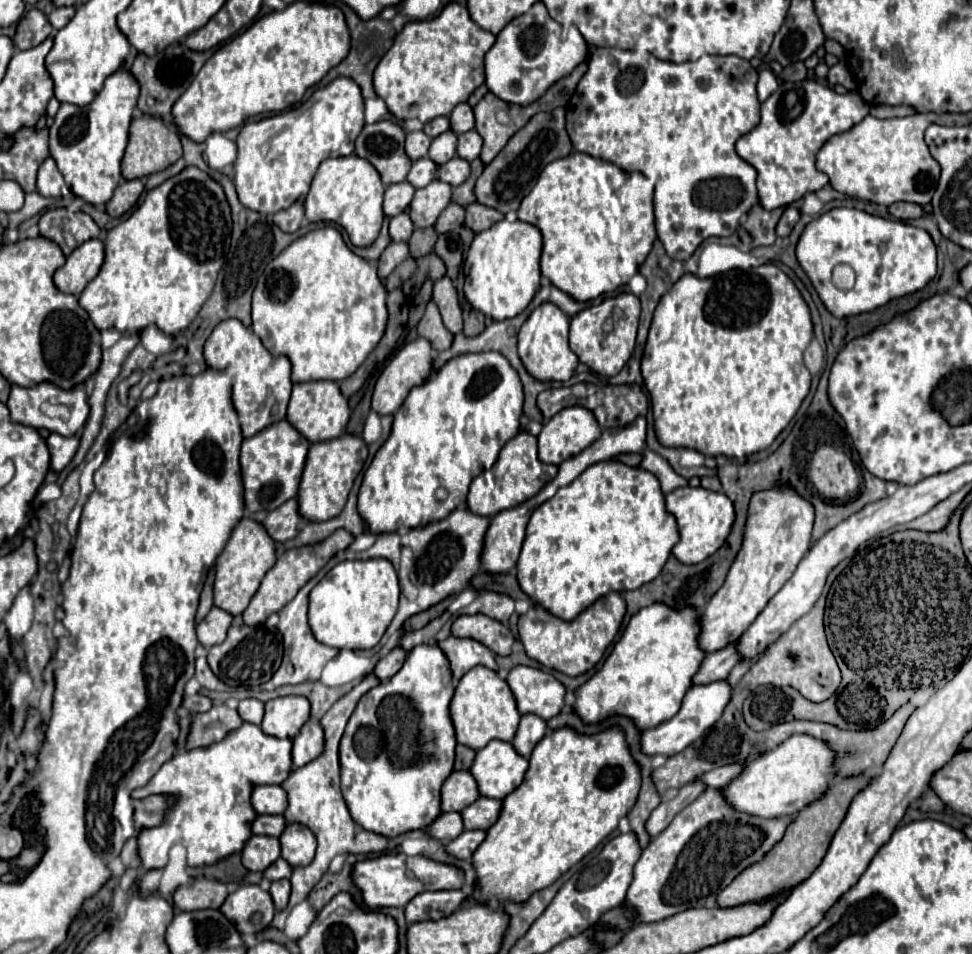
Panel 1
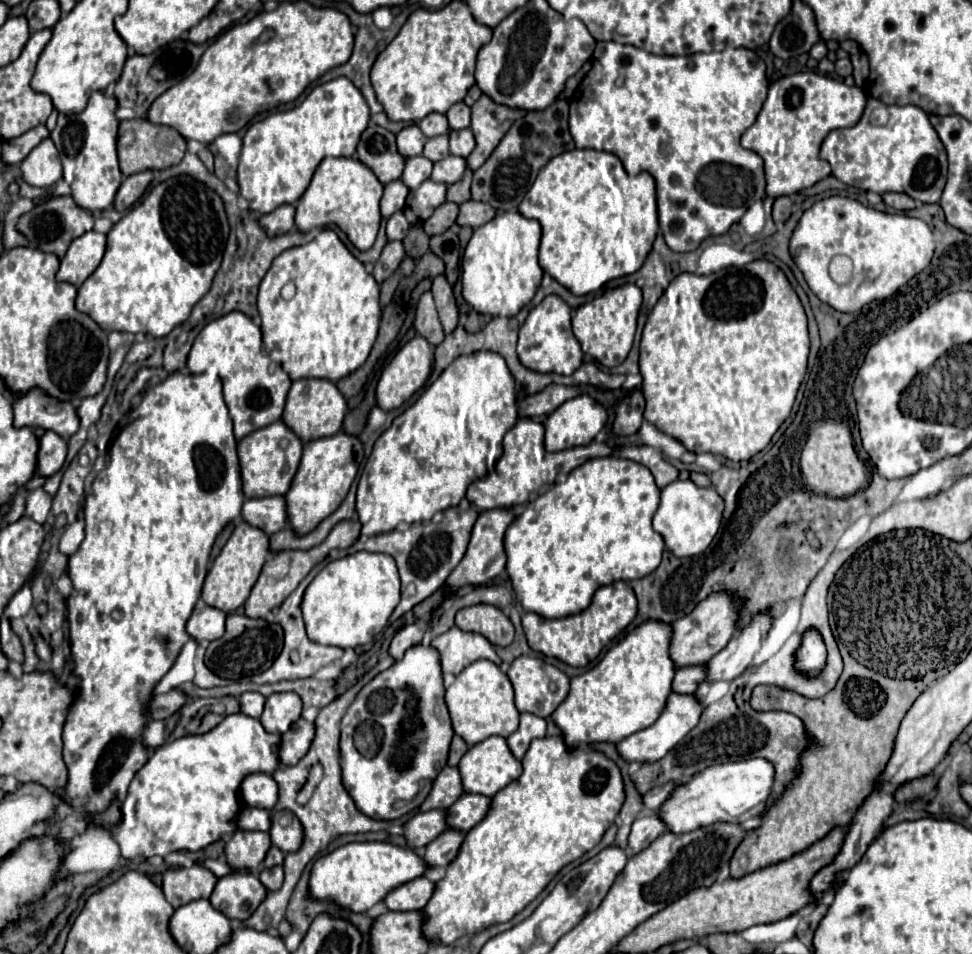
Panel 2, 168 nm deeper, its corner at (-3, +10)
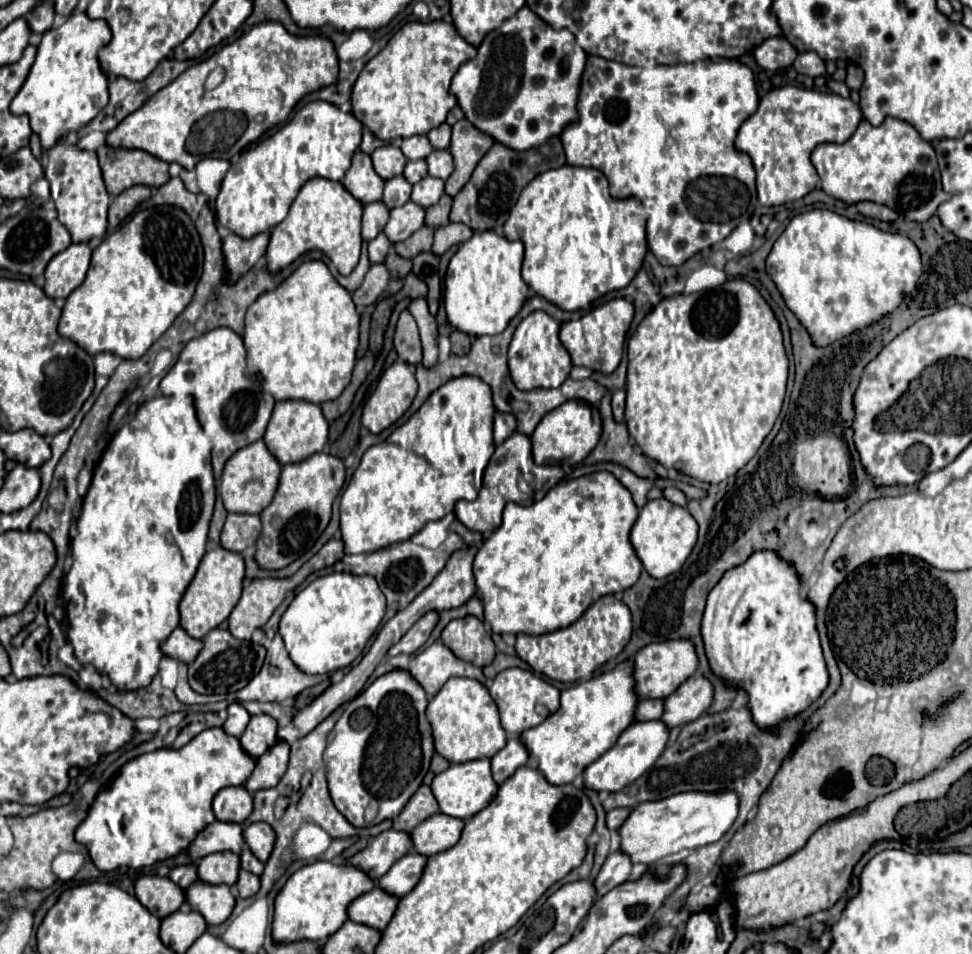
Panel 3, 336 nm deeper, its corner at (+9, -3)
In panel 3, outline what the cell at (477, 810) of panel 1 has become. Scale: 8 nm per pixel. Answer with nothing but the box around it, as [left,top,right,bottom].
[412,813,464,857]

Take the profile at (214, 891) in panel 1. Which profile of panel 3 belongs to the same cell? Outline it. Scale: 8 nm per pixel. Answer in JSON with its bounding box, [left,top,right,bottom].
[134,875,184,919]

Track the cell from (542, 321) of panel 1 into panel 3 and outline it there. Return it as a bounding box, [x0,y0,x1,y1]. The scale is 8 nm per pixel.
[508,311,572,391]

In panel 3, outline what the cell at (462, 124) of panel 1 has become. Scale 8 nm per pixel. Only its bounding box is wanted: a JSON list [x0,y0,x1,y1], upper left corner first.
[428,123,450,149]

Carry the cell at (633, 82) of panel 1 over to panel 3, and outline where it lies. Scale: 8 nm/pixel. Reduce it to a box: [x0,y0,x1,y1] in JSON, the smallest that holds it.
[560,57,758,265]

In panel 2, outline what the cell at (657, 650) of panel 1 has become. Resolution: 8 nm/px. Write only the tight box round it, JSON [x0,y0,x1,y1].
[552,620,676,748]

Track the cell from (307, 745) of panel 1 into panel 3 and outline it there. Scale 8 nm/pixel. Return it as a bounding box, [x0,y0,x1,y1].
[244,741,290,793]

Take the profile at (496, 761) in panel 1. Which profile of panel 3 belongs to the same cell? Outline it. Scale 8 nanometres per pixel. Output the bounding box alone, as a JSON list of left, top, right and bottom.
[430,759,498,821]

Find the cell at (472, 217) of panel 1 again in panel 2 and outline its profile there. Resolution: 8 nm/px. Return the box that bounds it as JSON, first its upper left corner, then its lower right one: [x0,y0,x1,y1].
[456,200,496,228]

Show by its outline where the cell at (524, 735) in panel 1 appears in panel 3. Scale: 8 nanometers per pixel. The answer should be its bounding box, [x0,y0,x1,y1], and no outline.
[490,737,528,785]

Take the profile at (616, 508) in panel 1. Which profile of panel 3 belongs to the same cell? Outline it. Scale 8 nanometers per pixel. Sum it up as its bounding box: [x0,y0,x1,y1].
[474,471,642,635]

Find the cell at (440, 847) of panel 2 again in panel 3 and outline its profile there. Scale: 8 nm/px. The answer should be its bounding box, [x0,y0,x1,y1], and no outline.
[378,853,426,897]

